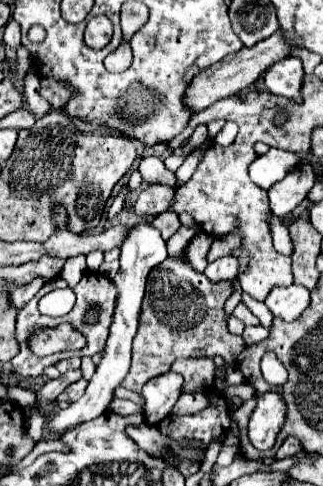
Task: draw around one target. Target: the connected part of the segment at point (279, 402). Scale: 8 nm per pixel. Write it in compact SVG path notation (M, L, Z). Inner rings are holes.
M274 391L257 395L256 398L257 406L249 420L249 438L254 447L265 451L274 447L276 437L284 427L286 403Z

